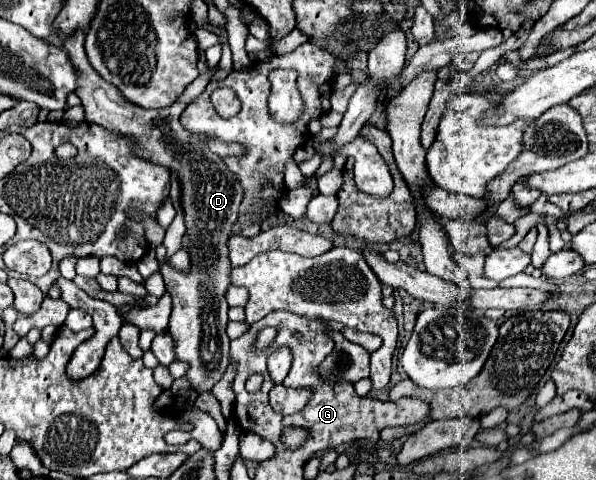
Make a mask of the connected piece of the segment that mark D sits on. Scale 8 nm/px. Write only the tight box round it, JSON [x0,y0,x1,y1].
[63,29,243,391]

